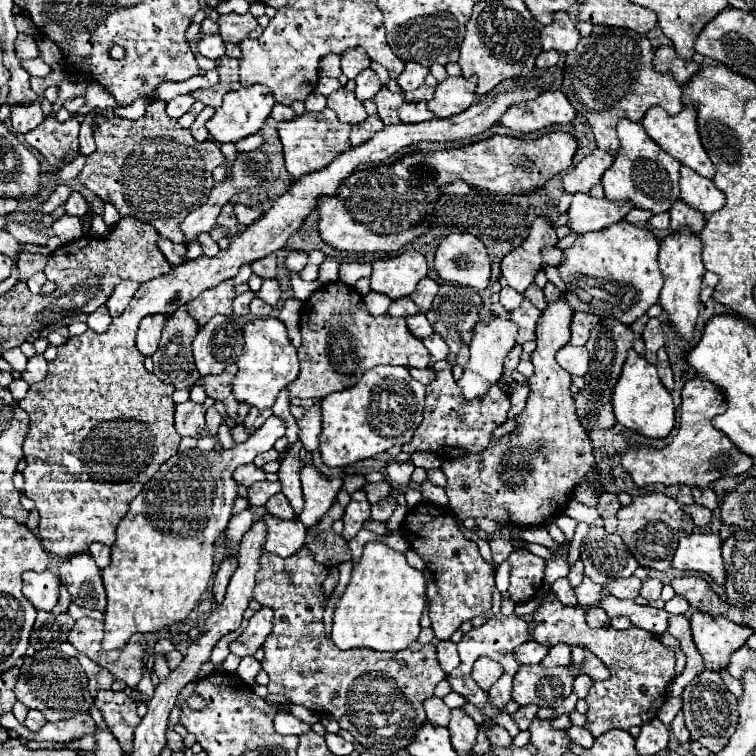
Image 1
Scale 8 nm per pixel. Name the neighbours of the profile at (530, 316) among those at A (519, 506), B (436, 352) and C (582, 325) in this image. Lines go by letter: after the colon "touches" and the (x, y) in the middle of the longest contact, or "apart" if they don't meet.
A: touches (536, 325)
B: apart
C: apart

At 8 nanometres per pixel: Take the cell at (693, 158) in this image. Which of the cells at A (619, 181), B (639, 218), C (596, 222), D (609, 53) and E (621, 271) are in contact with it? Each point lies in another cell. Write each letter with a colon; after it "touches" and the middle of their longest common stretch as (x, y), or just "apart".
A: touches (658, 145)
B: apart
C: apart
D: touches (662, 108)
E: apart

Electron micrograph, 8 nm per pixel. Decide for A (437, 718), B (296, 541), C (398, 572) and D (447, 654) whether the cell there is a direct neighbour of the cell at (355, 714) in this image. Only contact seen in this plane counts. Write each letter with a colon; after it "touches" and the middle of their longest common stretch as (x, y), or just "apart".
A: touches (424, 707)
B: touches (283, 556)
C: touches (369, 648)
D: touches (438, 661)

